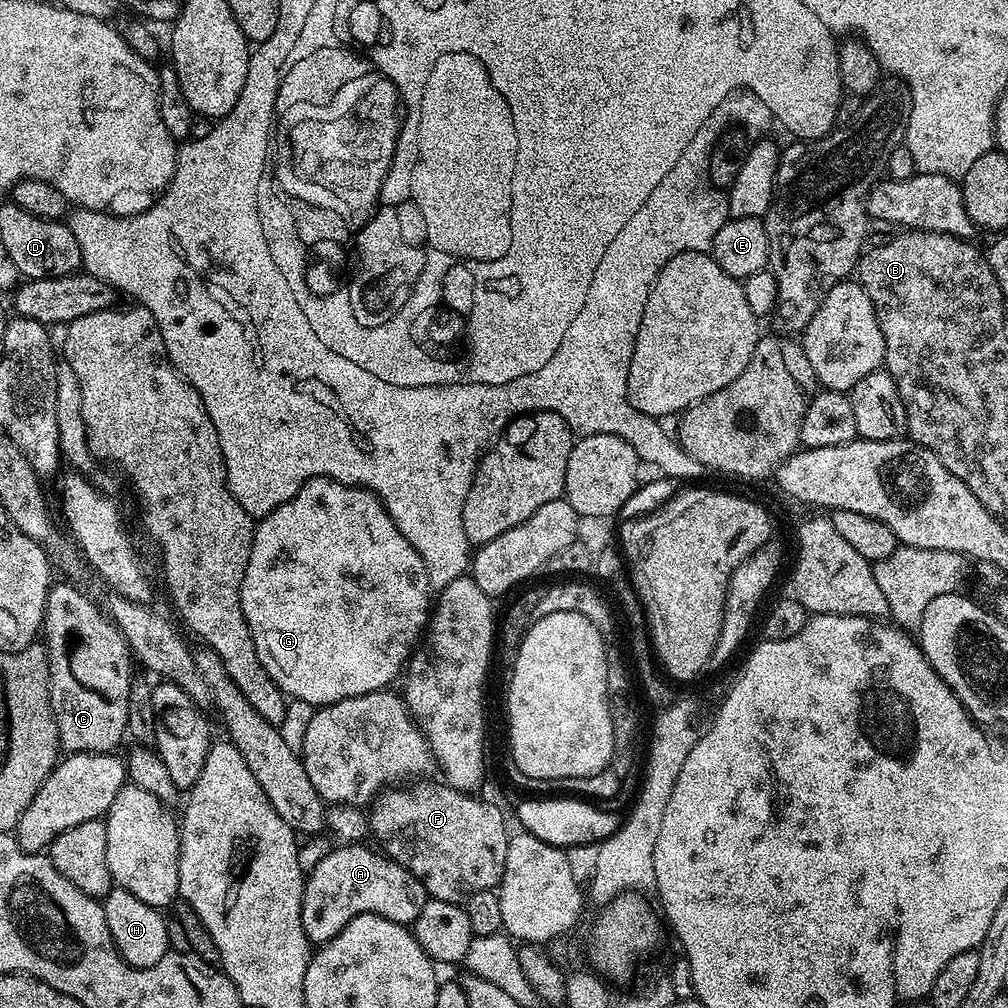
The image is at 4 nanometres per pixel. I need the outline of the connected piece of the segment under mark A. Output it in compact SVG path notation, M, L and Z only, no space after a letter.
M348 842L339 846L333 847L305 879L300 917L309 943L319 946L332 940L349 921L363 913L374 913L405 926L415 923L429 899L422 882L401 864L366 848L363 843Z

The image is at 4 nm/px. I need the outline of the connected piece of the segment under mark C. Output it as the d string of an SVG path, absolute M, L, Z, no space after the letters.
M56 582L48 590L48 607L44 610L44 622L42 625L42 636L48 639L46 643L46 651L48 653L48 693L52 699L52 713L56 716L56 725L58 726L58 734L60 735L60 746L65 753L75 754L77 752L107 752L109 754L117 751L116 747L123 741L126 736L128 726L128 699L130 698L130 686L134 679L132 666L134 667L134 659L132 653L128 649L128 644L124 640L118 628L111 619L101 610L101 607L94 603L84 592L80 592L71 582Z

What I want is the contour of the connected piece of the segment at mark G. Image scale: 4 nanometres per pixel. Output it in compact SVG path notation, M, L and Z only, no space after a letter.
M315 476L312 480L306 481L282 506L278 506L266 517L263 517L255 525L252 533L252 549L250 550L250 562L246 566L246 574L242 578L240 587L240 605L244 611L246 622L252 631L254 646L258 650L258 658L274 678L274 682L282 691L293 700L301 700L313 706L323 706L333 704L339 700L345 700L351 696L365 696L371 692L378 692L389 687L388 684L396 675L405 671L406 665L425 631L430 619L430 585L426 566L406 542L406 538L394 526L388 511L384 509L384 504L380 501L375 492L370 492L366 488L343 484L337 480L331 480L328 476Z

